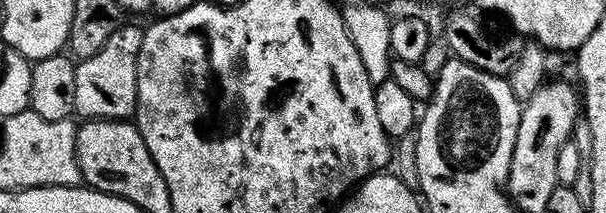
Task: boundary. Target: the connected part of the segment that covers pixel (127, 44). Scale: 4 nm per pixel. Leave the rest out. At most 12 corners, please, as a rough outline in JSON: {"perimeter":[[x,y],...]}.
{"perimeter":[[124,23],[75,66],[75,113],[135,112],[143,29]]}

